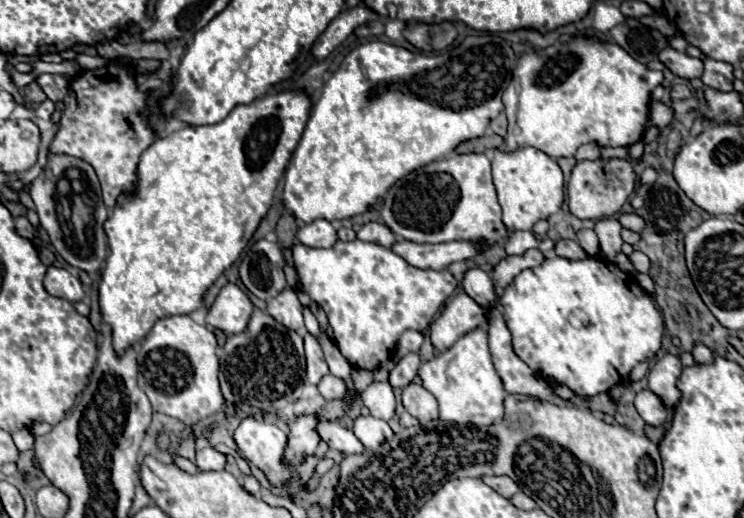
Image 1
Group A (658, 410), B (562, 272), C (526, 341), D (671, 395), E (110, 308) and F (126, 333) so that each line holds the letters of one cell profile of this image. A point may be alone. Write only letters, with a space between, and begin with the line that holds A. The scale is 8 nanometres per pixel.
A
B C
D
E F

